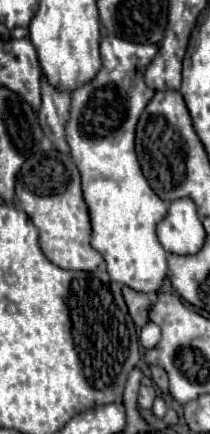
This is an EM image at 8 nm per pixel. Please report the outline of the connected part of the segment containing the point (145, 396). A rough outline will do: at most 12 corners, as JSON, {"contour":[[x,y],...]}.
{"contour":[[153,386],[139,388],[139,406],[151,408],[157,392]]}

